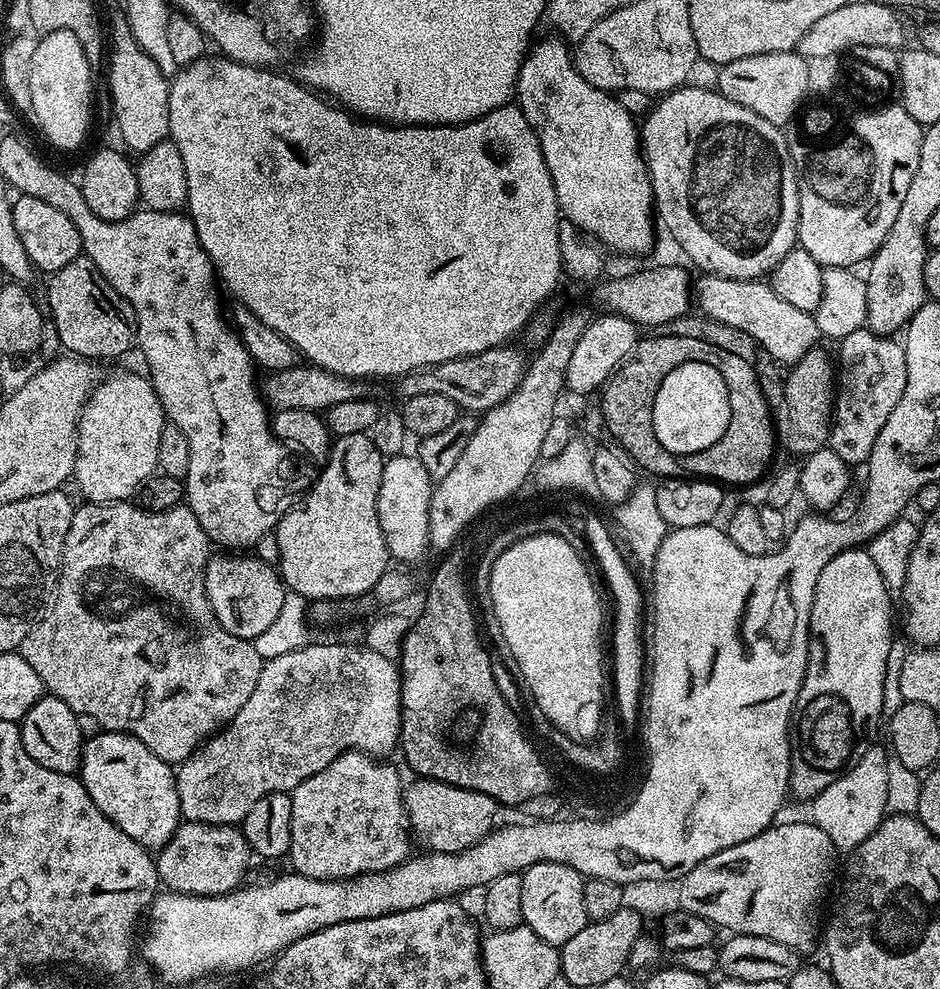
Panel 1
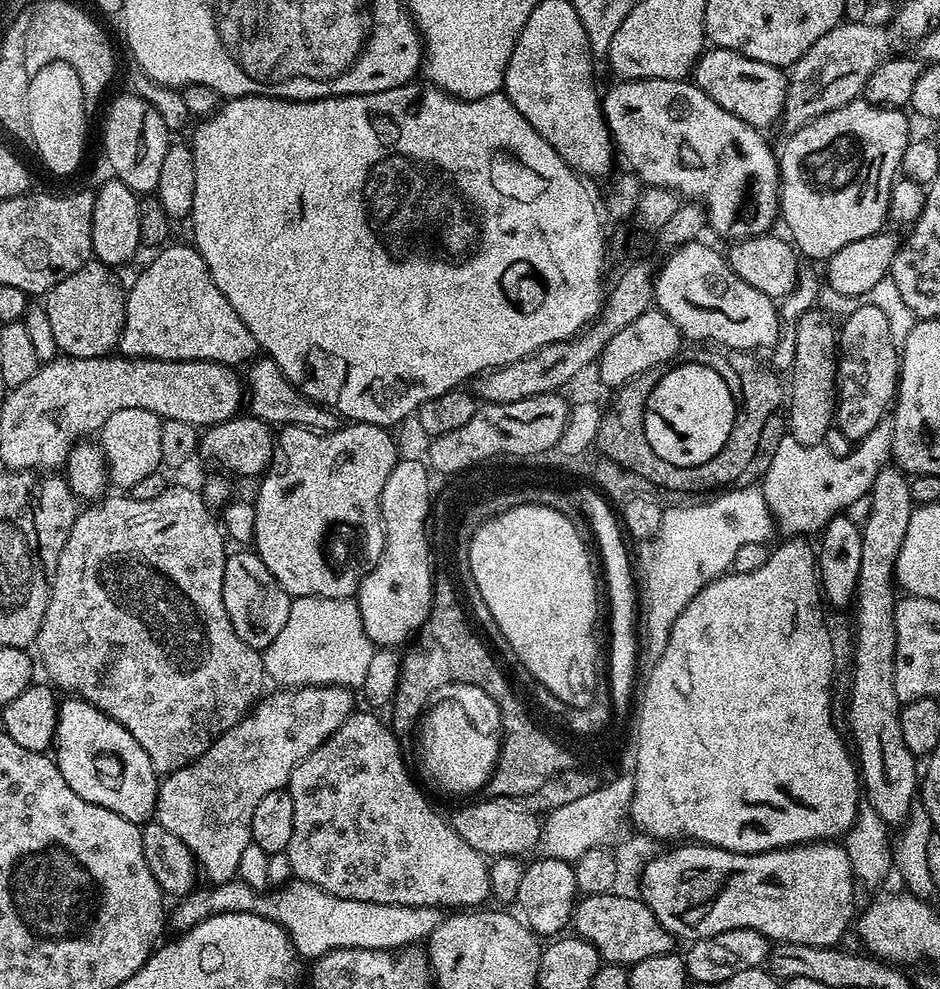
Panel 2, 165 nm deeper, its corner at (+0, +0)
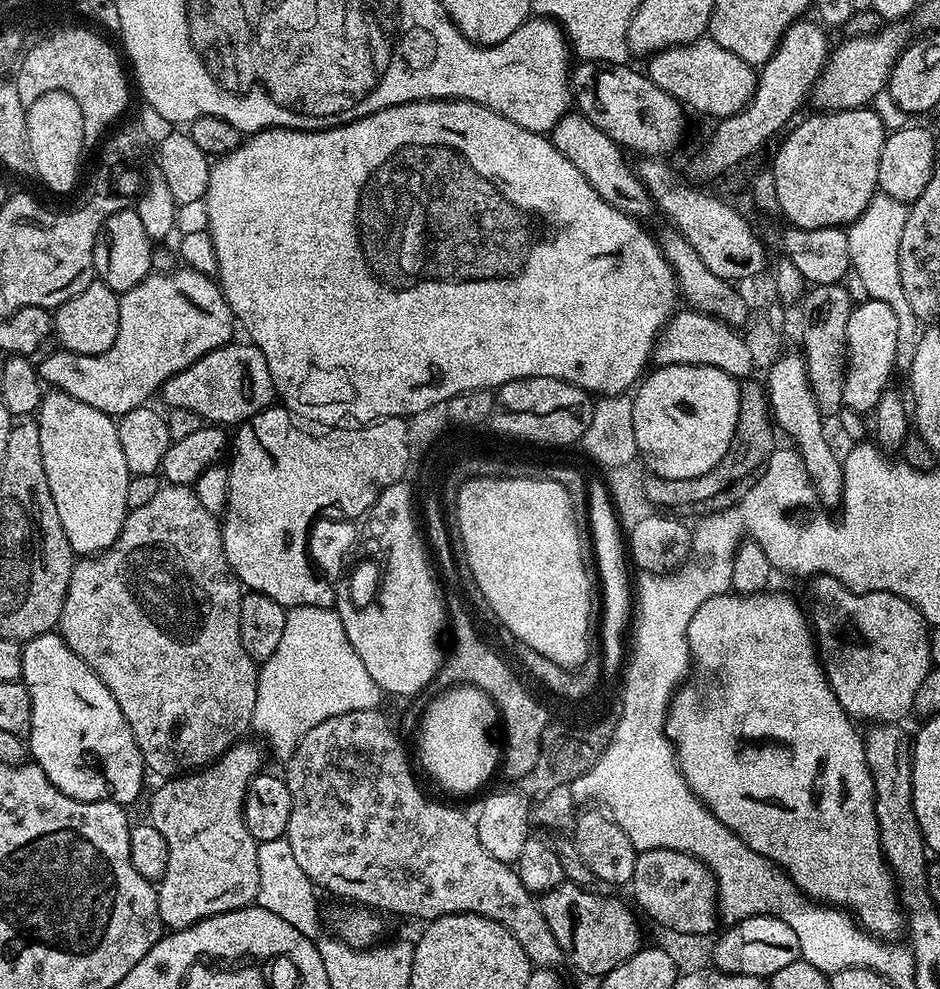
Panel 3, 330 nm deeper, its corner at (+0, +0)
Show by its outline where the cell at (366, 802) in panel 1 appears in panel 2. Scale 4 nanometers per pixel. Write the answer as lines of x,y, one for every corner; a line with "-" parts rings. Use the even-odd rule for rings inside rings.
353,711
352,715
346,718
346,722
342,722
342,726
338,726
338,730
334,730
334,734
330,734
330,738
322,742
322,746
318,746
305,760
298,762
298,766
290,774
286,791
294,802
294,834
290,834
287,851
289,865
292,868
291,875
297,880
310,882
343,900
397,904
398,906
430,906
431,908
440,908
445,906
444,904
460,904
456,906
463,906
468,910
483,905
480,903
492,896
488,877
489,861
481,856
478,850
474,850
470,842
463,840
445,817
443,820
432,809
431,802
420,793
419,786
412,781
412,776
408,773
407,766
404,765
404,756
400,753
401,741
396,733
385,721
383,724
378,717
371,716
371,714
376,714
368,712

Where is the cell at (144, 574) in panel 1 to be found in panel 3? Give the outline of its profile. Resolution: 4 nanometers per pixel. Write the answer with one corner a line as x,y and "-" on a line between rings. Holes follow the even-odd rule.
165,483
154,494
154,499
146,502
146,506
131,509
124,520
122,530
114,542
104,552
94,556
77,559
72,565
70,586
66,590
66,602
62,602
62,614
58,631
60,637
102,678
106,690
114,694
118,702
118,710
126,718
134,738
138,742
138,750
144,759
144,767
149,773
157,772
160,778
175,778
193,770
199,770
218,759
232,745
241,743
252,726
254,718
254,698
258,698
258,664
246,654
246,646
242,646
242,630
240,629
240,598
242,585
232,573
230,562
226,562
226,550
222,546
220,533
221,521
210,510
198,502
195,491
189,485

